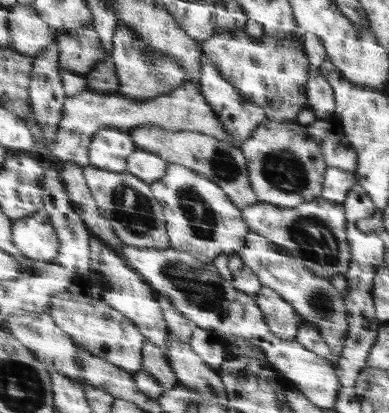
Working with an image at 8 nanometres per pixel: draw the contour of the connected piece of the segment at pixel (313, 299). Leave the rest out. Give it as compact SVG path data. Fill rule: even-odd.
M250 231L247 234L244 248L240 249L240 258L248 268L252 268L252 272L258 276L258 280L272 288L274 292L280 292L280 296L284 296L288 300L288 304L295 308L300 308L299 315L303 320L309 320L315 324L320 331L320 336L327 341L328 348L332 349L335 357L339 356L344 348L345 336L350 326L350 321L347 319L347 310L344 310L342 302L342 294L328 280L314 276L314 273L309 269L296 266L296 260L292 256L284 258L284 250L272 241L268 242L264 236L259 233Z

